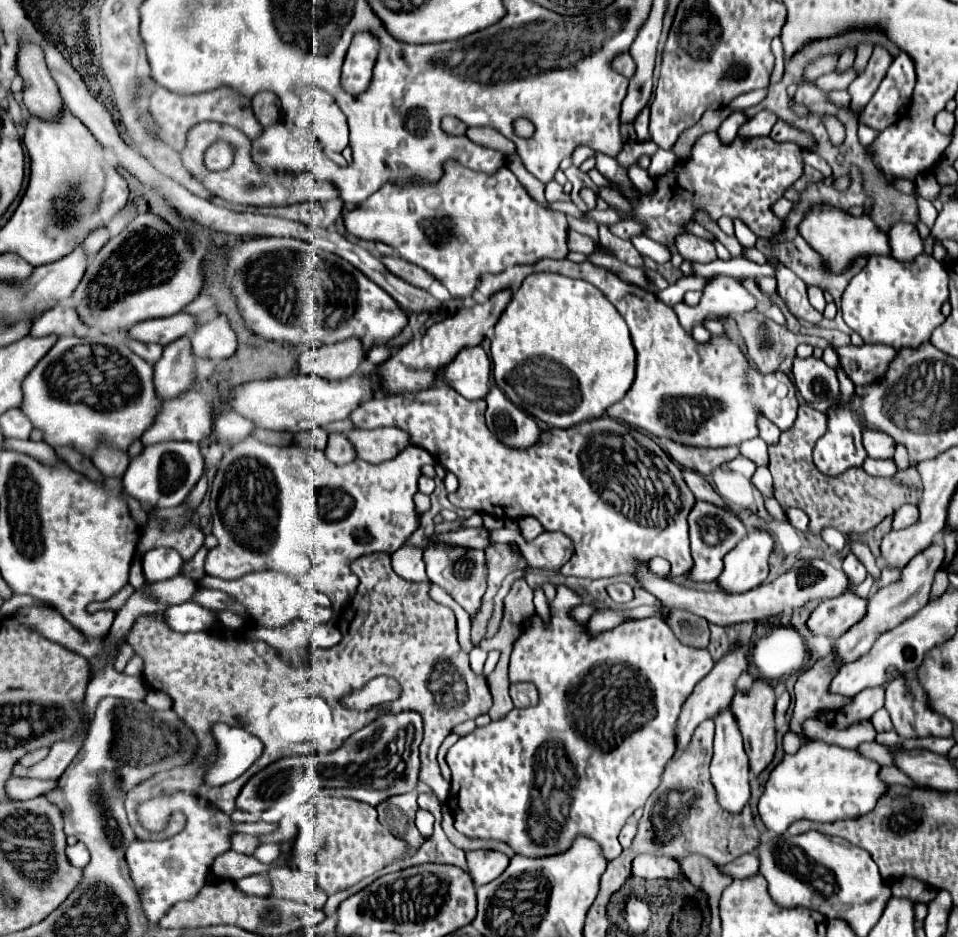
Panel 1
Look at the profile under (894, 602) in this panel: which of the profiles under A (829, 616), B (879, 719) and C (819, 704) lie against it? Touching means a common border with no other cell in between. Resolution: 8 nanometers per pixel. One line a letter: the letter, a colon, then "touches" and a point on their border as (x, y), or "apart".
A: touches (856, 622)
B: apart
C: touches (837, 653)

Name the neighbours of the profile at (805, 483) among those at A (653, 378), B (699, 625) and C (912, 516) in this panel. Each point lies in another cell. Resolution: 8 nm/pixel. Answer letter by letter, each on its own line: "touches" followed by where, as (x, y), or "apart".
A: touches (794, 420)
B: apart
C: touches (906, 504)

